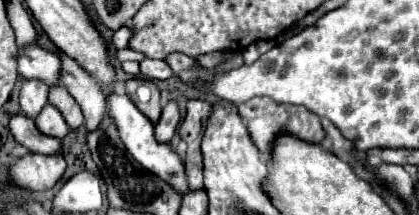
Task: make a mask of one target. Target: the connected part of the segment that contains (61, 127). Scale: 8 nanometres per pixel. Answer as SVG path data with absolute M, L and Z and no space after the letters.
M46 106L40 116L36 118L36 126L42 134L46 136L54 136L54 138L64 138L68 134L68 124L64 120L64 116L60 114L58 108L54 106Z

